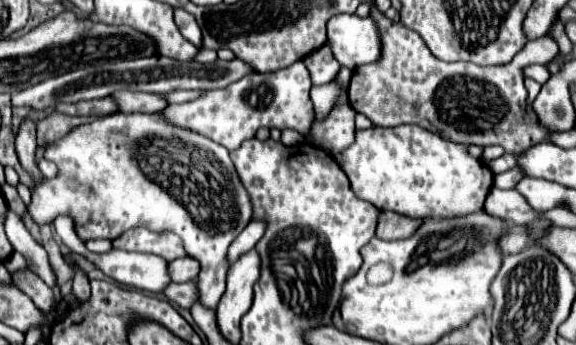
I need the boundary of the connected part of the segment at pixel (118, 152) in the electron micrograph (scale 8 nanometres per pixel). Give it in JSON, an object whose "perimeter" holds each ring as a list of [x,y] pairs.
{"perimeter":[[[113,113],[73,127],[67,135],[45,149],[45,159],[57,163],[61,175],[51,181],[47,179],[41,187],[33,189],[33,199],[27,209],[37,225],[53,223],[57,215],[69,213],[75,219],[75,231],[81,241],[113,241],[133,227],[147,227],[155,233],[171,231],[181,237],[187,255],[201,263],[201,273],[197,277],[201,305],[217,307],[229,271],[227,247],[253,217],[251,197],[223,145],[191,129],[177,127],[159,113]]]}

